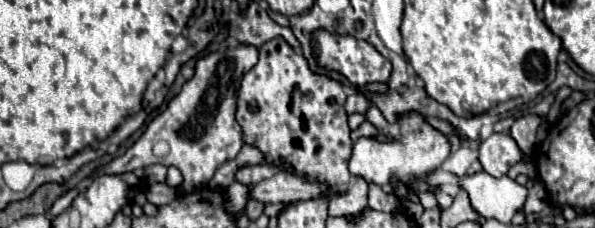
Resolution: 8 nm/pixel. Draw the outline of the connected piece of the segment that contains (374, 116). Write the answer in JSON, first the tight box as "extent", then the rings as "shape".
{"extent":[366,106,386,130],"shape":[[[370,106],[370,110],[366,112],[366,120],[372,122],[378,130],[384,130],[386,128],[386,118],[380,114],[380,110],[376,106]]]}

